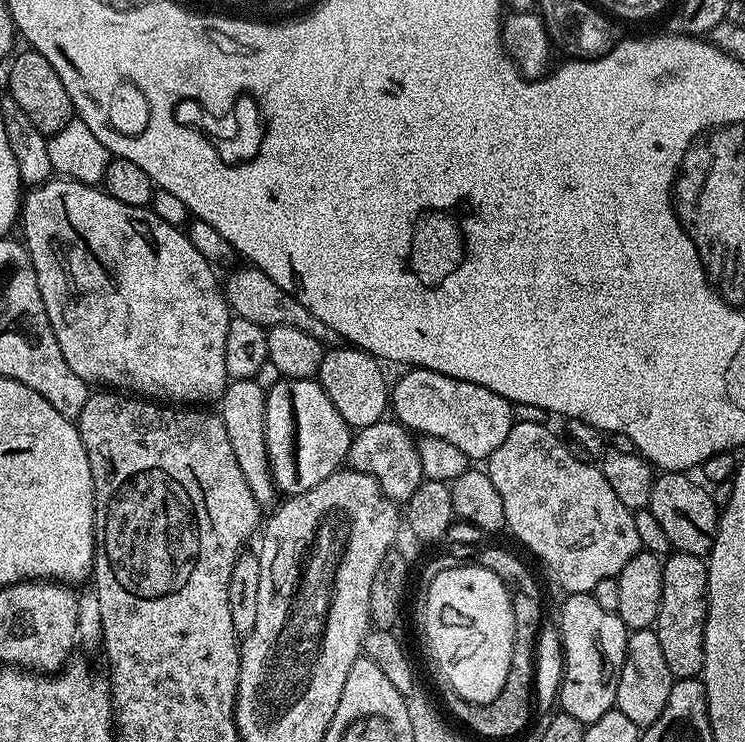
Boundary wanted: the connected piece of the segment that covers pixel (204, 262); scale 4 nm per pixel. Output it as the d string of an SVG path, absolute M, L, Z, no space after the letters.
M53 178L45 184L35 185L29 192L32 193L29 196L27 193L22 200L22 240L34 262L38 290L46 306L50 326L58 338L58 346L62 346L62 358L66 358L66 366L70 366L70 370L74 370L78 378L88 381L89 385L123 390L125 393L151 398L156 402L171 402L176 406L208 406L211 405L208 404L211 400L212 403L219 401L230 383L226 370L226 330L230 309L221 281L216 281L217 269L206 258L202 258L202 254L198 254L194 246L190 246L187 235L179 227L164 222L151 207L126 206L126 202L118 202L118 198L94 184Z

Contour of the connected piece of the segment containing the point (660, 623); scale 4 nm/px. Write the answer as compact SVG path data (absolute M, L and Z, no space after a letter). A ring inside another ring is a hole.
M673 551L663 561L662 602L654 630L676 680L691 680L704 670L704 627L708 613L708 566L703 556Z

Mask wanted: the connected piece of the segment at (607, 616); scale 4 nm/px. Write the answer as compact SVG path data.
M573 592L568 601L560 608L560 640L564 643L564 677L560 680L559 711L570 714L570 718L578 718L585 726L598 722L602 714L613 711L618 694L618 678L622 674L622 662L626 658L626 642L629 629L620 621L619 616L610 610L602 610L598 602L594 602L591 594Z

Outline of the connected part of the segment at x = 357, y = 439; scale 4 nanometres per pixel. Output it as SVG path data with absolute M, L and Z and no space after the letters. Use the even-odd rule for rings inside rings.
M392 418L379 420L374 422L374 426L359 429L353 435L346 463L351 471L365 472L374 477L384 493L397 502L407 502L425 481L422 458L418 458L413 433Z

